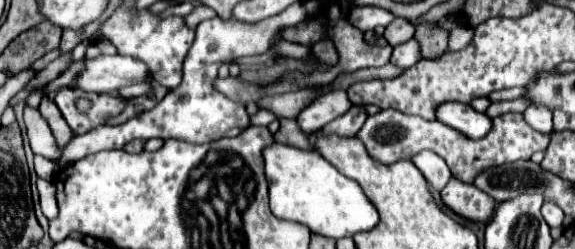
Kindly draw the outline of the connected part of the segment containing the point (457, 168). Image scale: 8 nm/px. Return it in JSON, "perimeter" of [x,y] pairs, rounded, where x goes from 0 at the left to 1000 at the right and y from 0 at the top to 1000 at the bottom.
{"perimeter":[[[671,438],[671,446],[661,446],[657,462],[640,470],[619,550],[633,574],[643,631],[671,663],[699,647],[699,639],[717,639],[717,622],[737,598],[755,606],[779,655],[786,711],[807,735],[821,735],[838,679],[866,671],[866,663],[890,655],[901,639],[915,647],[925,631],[925,614],[950,606],[957,574],[957,542],[943,542],[929,526],[922,502],[915,502],[904,454],[866,462],[856,478],[856,542],[845,542],[842,558],[814,558],[810,542],[800,542],[800,526],[786,526],[786,510],[765,486],[741,486],[730,470],[703,462],[689,438]]]}

